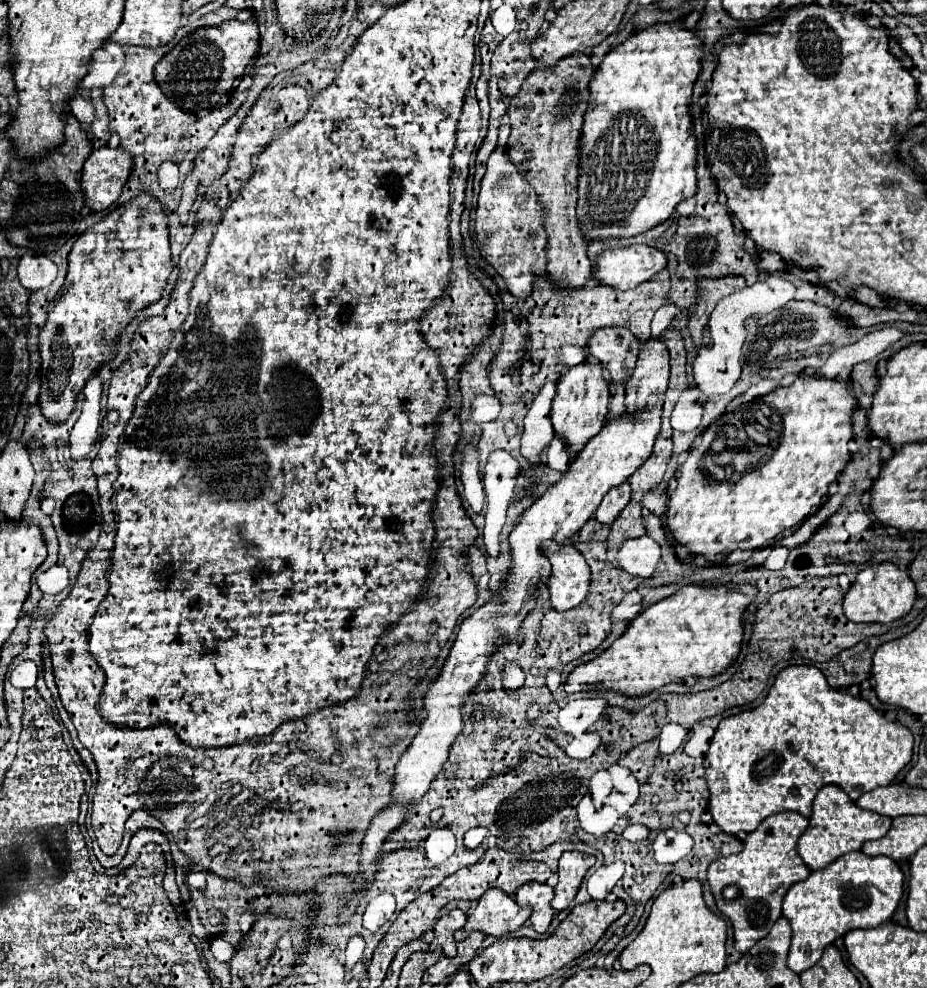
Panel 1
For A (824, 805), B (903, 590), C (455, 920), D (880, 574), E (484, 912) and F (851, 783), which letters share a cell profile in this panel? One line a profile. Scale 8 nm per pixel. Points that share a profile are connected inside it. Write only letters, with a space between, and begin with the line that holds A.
A
B D
C
E
F

